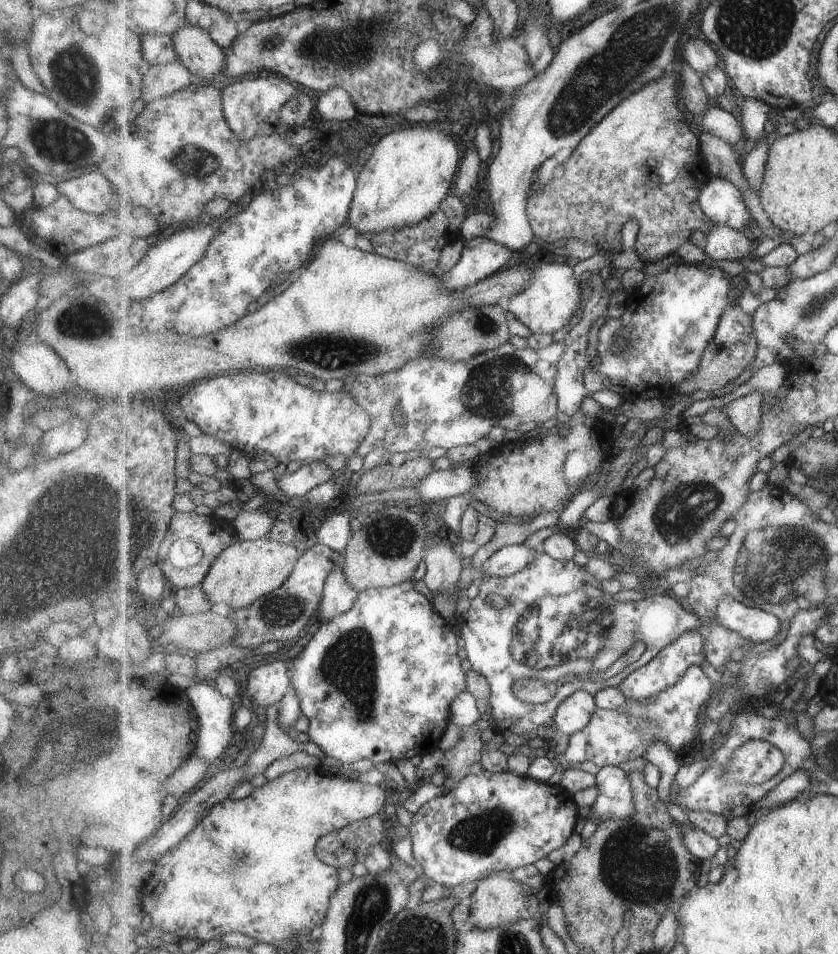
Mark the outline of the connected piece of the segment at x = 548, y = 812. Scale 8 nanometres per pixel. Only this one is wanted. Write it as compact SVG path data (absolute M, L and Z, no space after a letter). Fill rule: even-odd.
M482 769L461 780L455 792L443 792L427 801L413 815L410 824L412 852L425 878L453 888L458 884L478 882L493 874L523 869L541 858L547 858L573 836L580 816L574 795L560 784L549 784L511 771L493 773Z

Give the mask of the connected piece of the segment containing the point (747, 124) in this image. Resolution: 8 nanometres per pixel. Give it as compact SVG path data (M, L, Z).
M745 98L741 106L740 118L745 128L745 136L747 136L745 140L747 149L765 137L765 124L772 112L771 109L772 107L763 100Z

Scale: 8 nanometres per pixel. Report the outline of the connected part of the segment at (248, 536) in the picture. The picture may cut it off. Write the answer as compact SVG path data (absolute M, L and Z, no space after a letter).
M260 509L254 512L239 512L232 521L233 528L241 540L259 540L268 537L273 530L275 518Z

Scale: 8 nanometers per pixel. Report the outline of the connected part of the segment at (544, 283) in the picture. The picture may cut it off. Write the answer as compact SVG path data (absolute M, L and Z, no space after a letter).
M547 261L541 268L537 268L533 280L529 280L529 284L525 284L525 288L517 296L510 298L508 310L533 334L552 334L556 330L567 329L581 302L579 283L573 267L566 263Z

